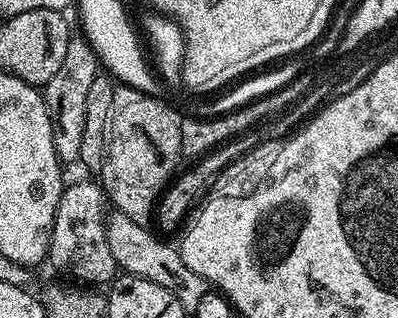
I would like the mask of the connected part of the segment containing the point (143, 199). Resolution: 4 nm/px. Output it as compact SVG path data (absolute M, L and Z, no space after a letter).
M117 86L111 103L105 156L99 165L99 171L101 171L99 183L105 190L108 203L116 211L127 214L127 218L131 218L131 222L136 224L150 223L162 192L169 187L178 171L177 163L182 163L183 160L181 154L182 113L177 113L171 105L164 104L161 99L160 95L148 96L134 88Z

